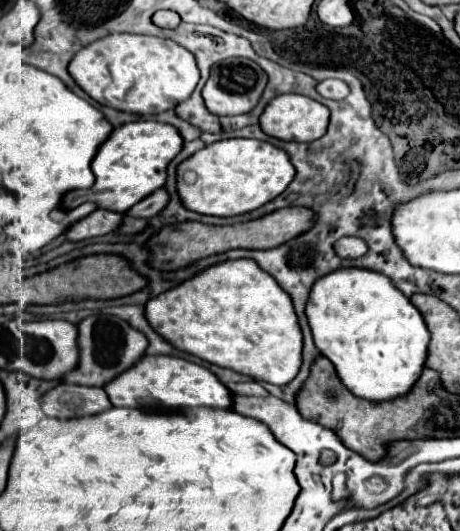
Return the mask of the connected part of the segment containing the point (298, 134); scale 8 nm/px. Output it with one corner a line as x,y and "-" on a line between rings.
281,94
265,106
259,122
261,122
261,130
267,136
289,140
289,142
313,142
326,133
329,119
330,111
321,102
301,94

